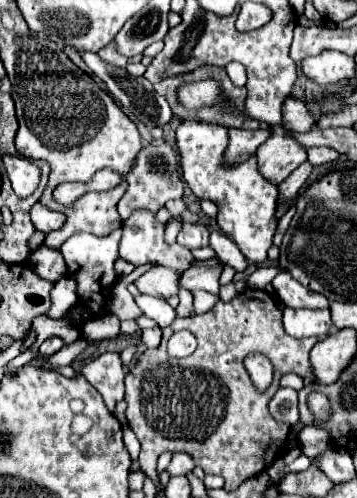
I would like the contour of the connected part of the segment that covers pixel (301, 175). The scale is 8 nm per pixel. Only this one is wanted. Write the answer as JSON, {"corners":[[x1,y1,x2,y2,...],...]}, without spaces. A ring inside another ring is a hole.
{"corners":[[303,162,295,172,291,172,289,178,285,178,285,182,279,184,279,202,285,202,285,200,297,196,299,190,309,180,311,172,313,172,313,166,309,162]]}

